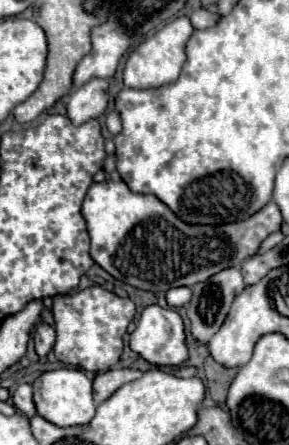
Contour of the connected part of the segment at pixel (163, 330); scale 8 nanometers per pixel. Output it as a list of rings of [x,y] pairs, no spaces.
[[[162,306],[144,308],[136,330],[130,334],[130,348],[154,366],[178,366],[186,362],[188,348],[186,348],[186,336],[184,336],[184,322],[180,314],[172,308],[162,308]]]

